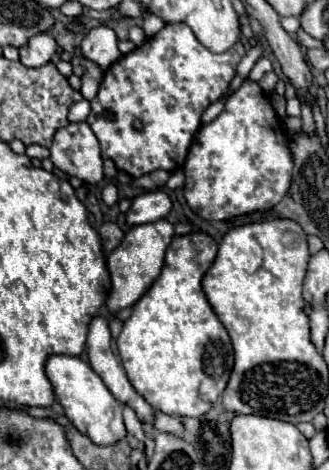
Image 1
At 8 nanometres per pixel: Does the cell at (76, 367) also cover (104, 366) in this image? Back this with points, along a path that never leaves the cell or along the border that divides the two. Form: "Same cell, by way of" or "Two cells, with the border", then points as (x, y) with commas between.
Two cells, with the border (88, 362), (89, 366), (101, 377), (105, 386), (109, 388), (111, 394), (121, 404)

